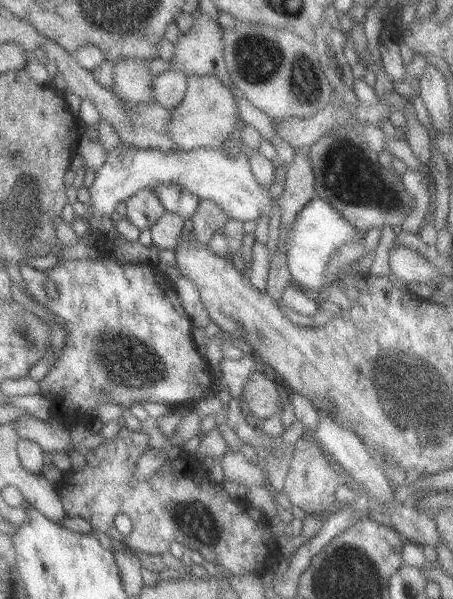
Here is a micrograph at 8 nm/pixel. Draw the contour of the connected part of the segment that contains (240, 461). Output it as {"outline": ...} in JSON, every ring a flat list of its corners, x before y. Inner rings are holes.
{"outline":[[225,449,221,457,223,480,242,484,245,488,249,486,265,488,264,482,266,482,267,474,262,469,262,464,250,463,240,451,234,452,230,449]]}

